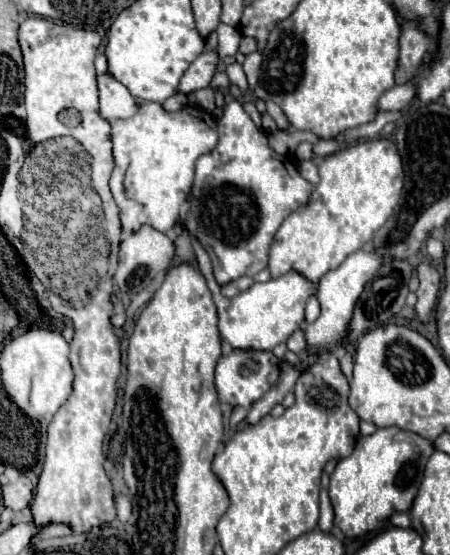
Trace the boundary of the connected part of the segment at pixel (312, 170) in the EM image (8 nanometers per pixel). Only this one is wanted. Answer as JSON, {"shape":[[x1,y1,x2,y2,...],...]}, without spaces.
{"shape":[[306,160,300,164,300,174,312,182,312,184,318,184,318,166,314,164,314,160]]}

